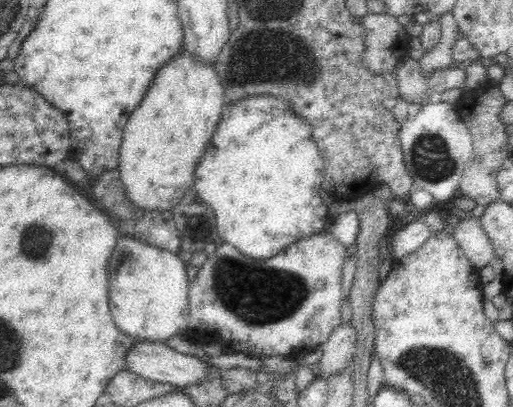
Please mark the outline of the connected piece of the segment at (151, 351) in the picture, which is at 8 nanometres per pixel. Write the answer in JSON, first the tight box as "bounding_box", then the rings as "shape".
{"bounding_box":[123,340,210,388],"shape":[[[151,340],[130,343],[123,359],[123,368],[128,372],[133,372],[146,381],[166,383],[179,388],[184,388],[190,384],[198,384],[207,373],[207,366],[210,365],[196,356],[180,353],[165,343],[152,342]]]}

